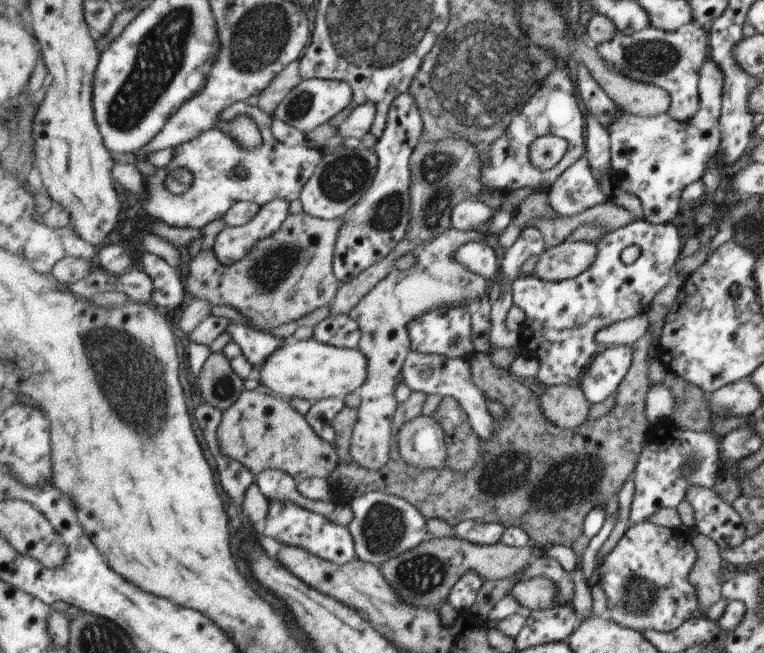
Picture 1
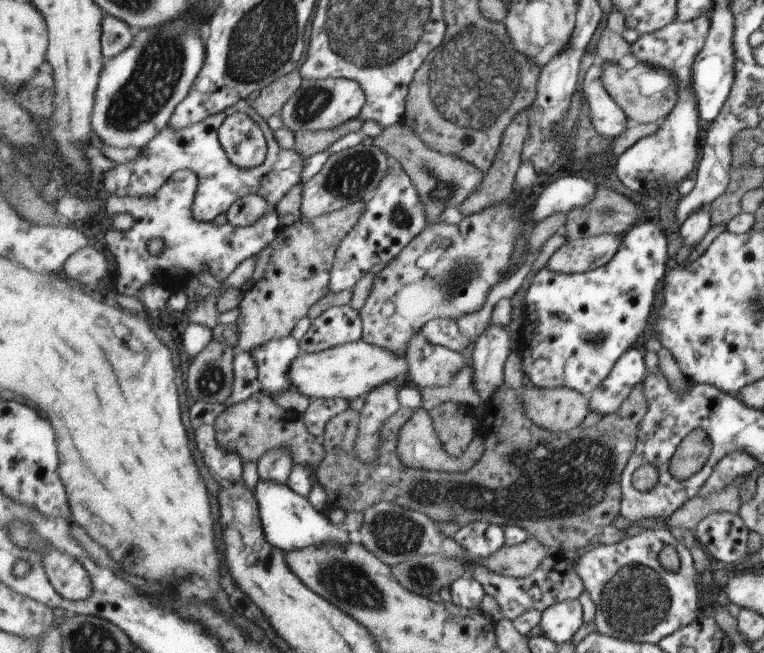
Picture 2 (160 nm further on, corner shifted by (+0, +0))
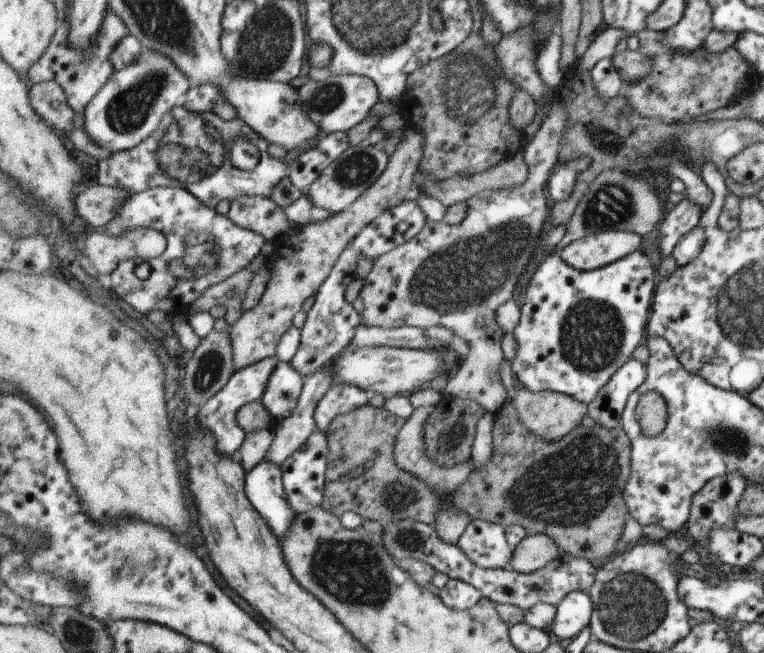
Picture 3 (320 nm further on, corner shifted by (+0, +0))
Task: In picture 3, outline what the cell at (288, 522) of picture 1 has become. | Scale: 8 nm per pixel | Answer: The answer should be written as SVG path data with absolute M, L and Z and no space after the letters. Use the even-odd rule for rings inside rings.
M263 459L247 472L245 488L249 500L282 540L300 516L288 503L282 466Z

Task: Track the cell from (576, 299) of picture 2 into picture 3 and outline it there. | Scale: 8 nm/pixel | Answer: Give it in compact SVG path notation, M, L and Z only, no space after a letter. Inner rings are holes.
M647 250L637 252L611 263L608 267L580 271L567 264L559 252L549 255L537 268L524 294L521 322L513 332L518 348L512 362L515 381L535 392L557 391L589 406L607 386L613 375L640 347L647 322L649 304L655 286L655 272L649 264Z

